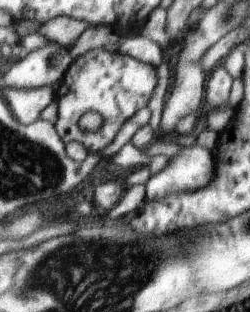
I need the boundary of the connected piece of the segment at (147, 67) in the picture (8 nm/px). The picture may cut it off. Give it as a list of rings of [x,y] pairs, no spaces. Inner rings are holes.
[[[102,47],[74,58],[58,83],[59,88],[55,92],[58,121],[54,124],[54,129],[57,129],[63,142],[82,143],[89,154],[96,154],[112,142],[124,121],[128,121],[136,111],[148,105],[158,83],[158,73],[149,62],[142,63],[137,58],[118,51],[110,52]],[[88,111],[96,111],[104,119],[102,129],[96,133],[86,133],[80,129],[80,119]]]

